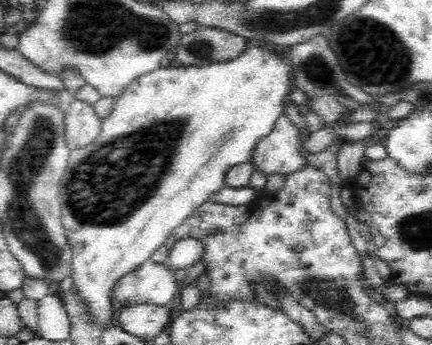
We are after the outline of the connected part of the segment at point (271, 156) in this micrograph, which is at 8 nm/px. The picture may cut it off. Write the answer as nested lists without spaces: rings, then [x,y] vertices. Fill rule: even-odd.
[[[283,114],[273,124],[273,130],[257,142],[251,163],[263,174],[289,175],[306,166],[301,154],[299,128]]]

